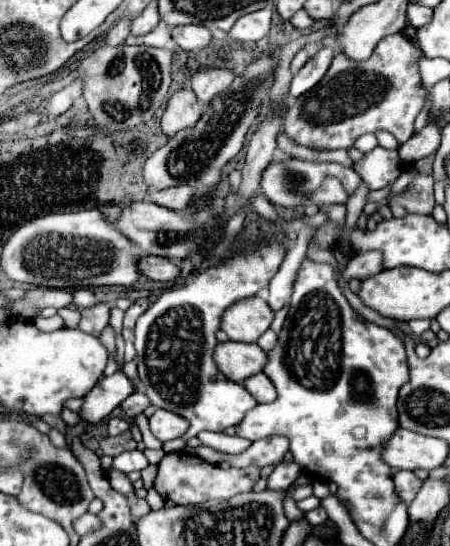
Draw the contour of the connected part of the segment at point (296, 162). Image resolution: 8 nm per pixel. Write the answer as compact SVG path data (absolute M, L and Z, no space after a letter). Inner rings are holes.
M284 159L284 161L274 161L266 167L266 171L262 173L260 187L262 187L262 193L266 195L266 199L276 203L276 205L282 205L282 207L306 205L310 193L314 189L318 189L318 185L322 183L322 179L326 175L332 175L332 177L340 179L340 183L344 185L348 195L352 195L362 183L362 179L354 173L354 169L342 167L338 163L308 163L308 161L302 161L302 159Z

